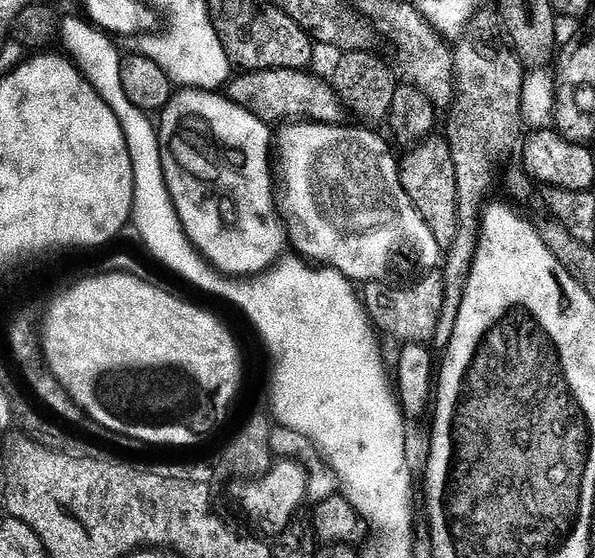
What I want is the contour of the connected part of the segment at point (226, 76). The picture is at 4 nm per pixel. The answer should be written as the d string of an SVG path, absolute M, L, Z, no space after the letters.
M176 20L168 32L162 32L159 36L142 36L142 50L146 50L146 54L156 60L173 85L198 92L209 92L208 90L220 87L223 89L229 83L232 76L231 60L227 58L215 25L211 21L205 21L193 26L186 20Z

